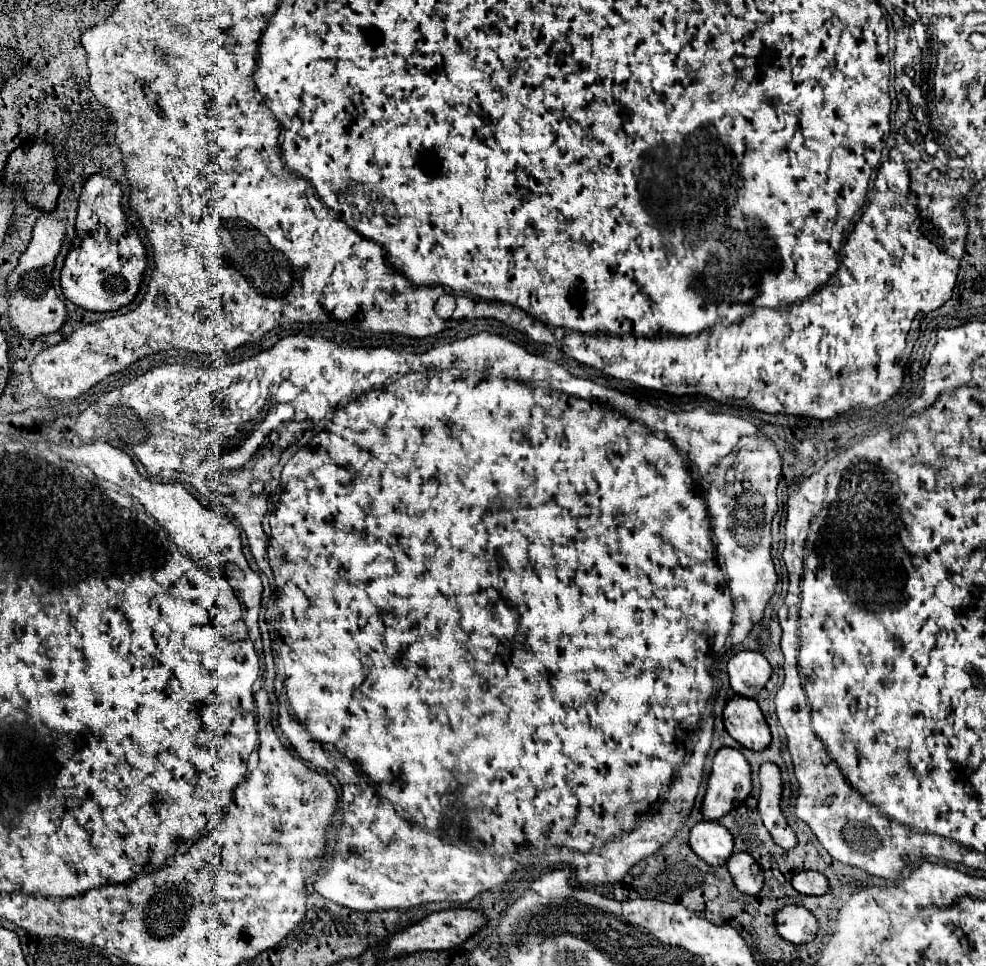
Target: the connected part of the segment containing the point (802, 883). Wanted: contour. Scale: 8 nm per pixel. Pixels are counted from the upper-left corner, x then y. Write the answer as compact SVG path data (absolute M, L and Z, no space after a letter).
M799 872L793 876L793 888L807 896L823 896L829 890L829 880L821 872Z

